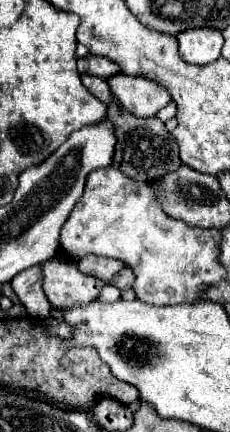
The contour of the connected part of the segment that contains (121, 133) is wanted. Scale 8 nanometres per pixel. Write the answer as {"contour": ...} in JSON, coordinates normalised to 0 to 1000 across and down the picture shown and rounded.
{"contour":[[[365,171],[357,176],[357,194],[417,222],[435,227],[461,245],[470,245],[470,259],[461,259],[461,278],[487,282],[487,296],[496,296],[496,310],[513,319],[504,329],[504,347],[496,347],[496,366],[487,366],[487,384],[530,394],[539,403],[557,403],[565,412],[591,412],[591,417],[687,417],[696,407],[748,398],[748,394],[774,394],[783,389],[783,366],[774,366],[774,338],[765,338],[765,324],[757,315],[722,301],[713,282],[696,282],[678,269],[661,273],[600,273],[600,269],[574,269],[565,259],[530,255],[522,241],[504,236],[496,218],[478,213],[470,194],[452,181],[417,181],[417,176],[383,176]]]}

